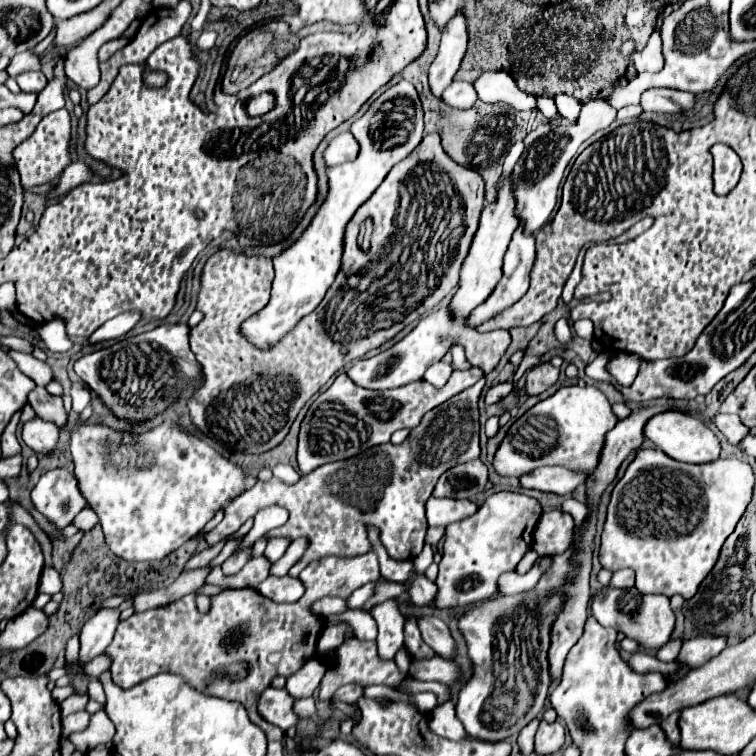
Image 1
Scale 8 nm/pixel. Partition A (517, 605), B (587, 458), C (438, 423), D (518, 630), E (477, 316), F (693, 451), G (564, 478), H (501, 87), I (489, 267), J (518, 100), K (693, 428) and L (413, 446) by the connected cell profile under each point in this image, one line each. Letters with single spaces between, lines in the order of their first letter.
A D
B
C L
E
F K
G
H J
I

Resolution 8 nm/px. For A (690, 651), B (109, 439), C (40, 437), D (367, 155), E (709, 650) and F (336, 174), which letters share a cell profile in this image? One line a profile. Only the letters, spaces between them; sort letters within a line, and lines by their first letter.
A E
B
C
D F

